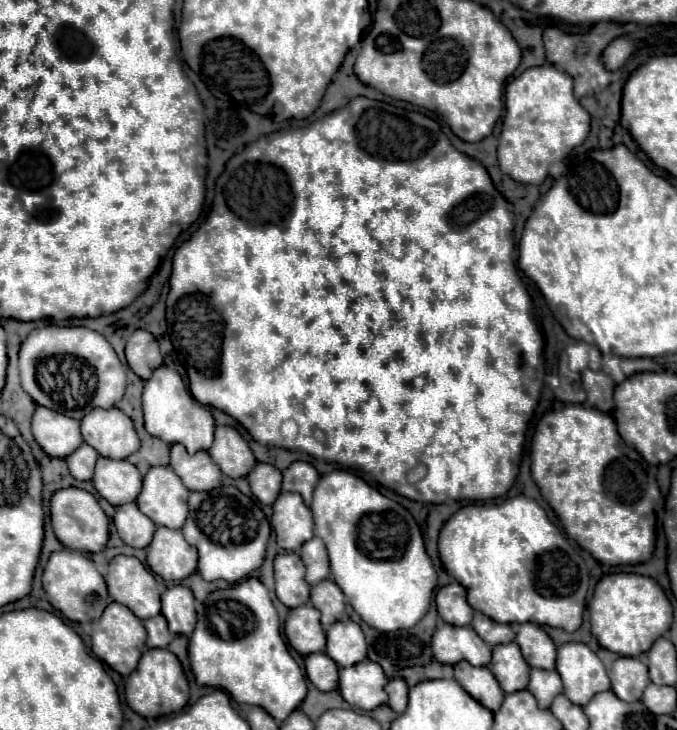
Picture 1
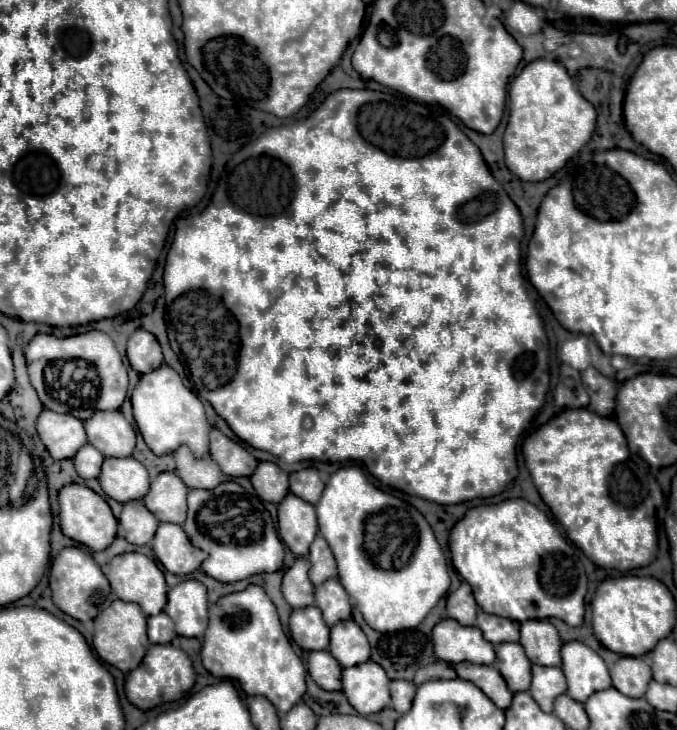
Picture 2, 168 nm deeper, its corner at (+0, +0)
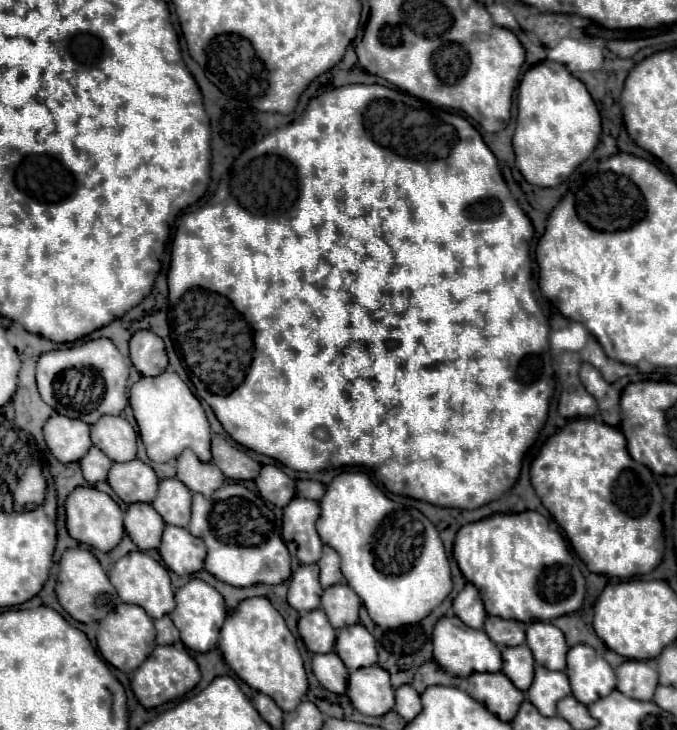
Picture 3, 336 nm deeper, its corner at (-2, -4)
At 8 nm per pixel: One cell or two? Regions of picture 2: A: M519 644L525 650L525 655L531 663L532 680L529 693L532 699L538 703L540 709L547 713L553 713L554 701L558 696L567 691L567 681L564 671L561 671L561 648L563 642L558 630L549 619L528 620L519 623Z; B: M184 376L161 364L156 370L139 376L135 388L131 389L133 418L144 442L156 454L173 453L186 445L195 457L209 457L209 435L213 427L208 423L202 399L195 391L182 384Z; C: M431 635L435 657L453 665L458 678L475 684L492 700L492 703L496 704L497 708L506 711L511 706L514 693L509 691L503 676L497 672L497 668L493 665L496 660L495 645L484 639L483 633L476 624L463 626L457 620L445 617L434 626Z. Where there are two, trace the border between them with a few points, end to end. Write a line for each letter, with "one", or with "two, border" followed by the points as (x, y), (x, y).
A: two, border (531, 665), (538, 663), (541, 666), (560, 667)
B: one
C: two, border (453, 665), (459, 661), (492, 665)

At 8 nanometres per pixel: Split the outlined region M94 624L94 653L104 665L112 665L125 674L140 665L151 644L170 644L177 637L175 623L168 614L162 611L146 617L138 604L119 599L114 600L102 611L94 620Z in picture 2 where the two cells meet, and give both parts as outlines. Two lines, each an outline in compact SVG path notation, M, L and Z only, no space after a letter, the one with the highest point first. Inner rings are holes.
M116 599L98 615L94 624L94 653L104 665L112 665L125 674L140 665L151 642L147 638L147 617L138 604Z
M162 611L147 617L147 638L151 644L170 644L176 637L175 623L168 614Z

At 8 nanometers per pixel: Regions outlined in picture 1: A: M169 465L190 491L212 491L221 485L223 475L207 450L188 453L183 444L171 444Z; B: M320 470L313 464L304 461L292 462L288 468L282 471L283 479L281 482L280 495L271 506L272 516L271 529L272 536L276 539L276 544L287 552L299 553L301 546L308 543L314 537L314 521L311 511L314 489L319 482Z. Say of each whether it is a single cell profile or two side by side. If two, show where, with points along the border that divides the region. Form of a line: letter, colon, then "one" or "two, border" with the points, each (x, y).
A: one
B: two, border (281, 491), (294, 491), (308, 507)

